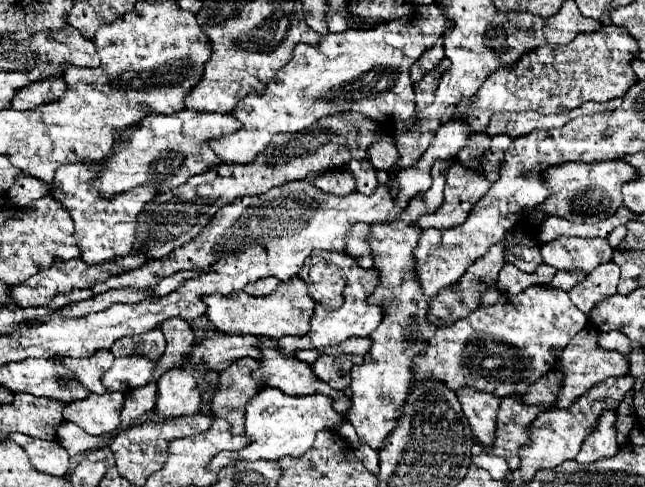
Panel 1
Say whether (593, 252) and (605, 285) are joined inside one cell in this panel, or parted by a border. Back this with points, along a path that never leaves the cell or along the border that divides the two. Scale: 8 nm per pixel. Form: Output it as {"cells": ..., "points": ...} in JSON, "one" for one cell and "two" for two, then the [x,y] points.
{"cells":"two","points":[[587,275],[590,274],[592,270],[595,270],[598,266],[601,266],[606,262],[612,261]]}

